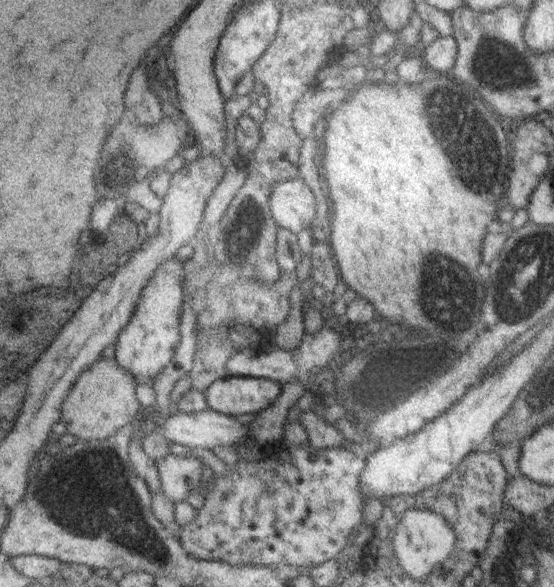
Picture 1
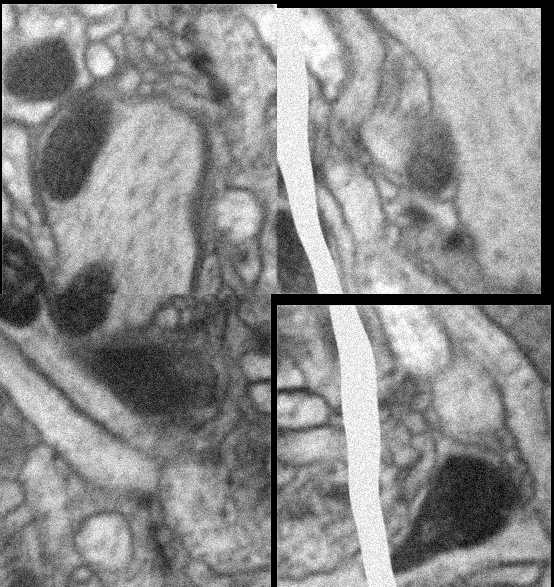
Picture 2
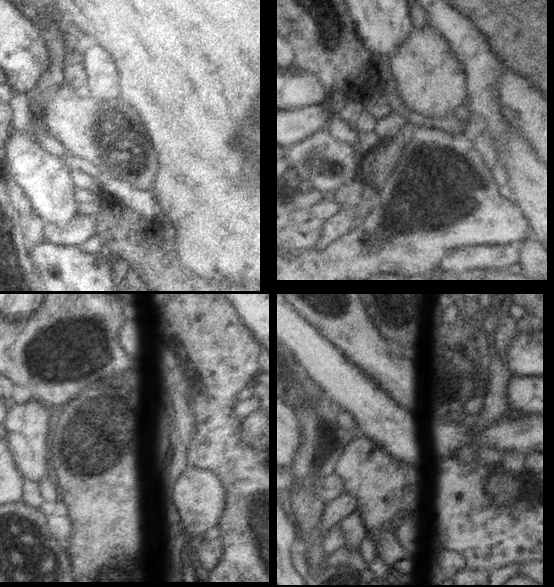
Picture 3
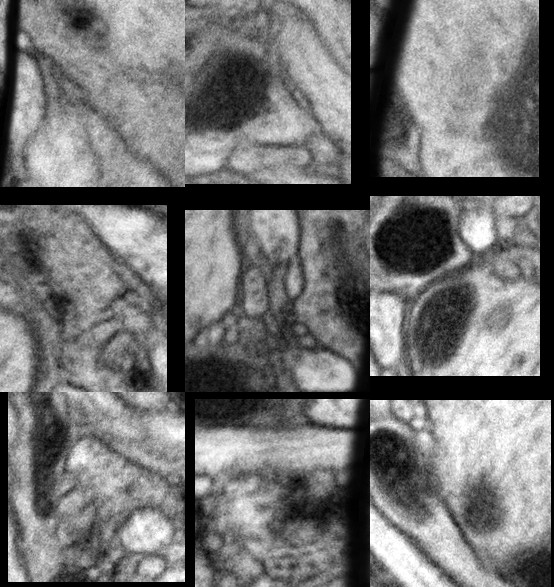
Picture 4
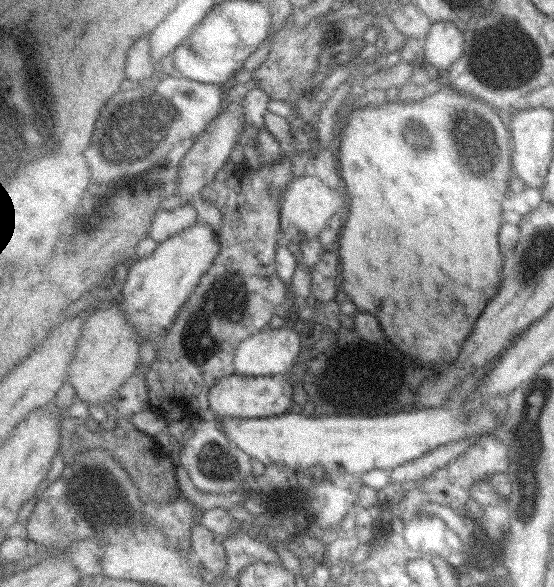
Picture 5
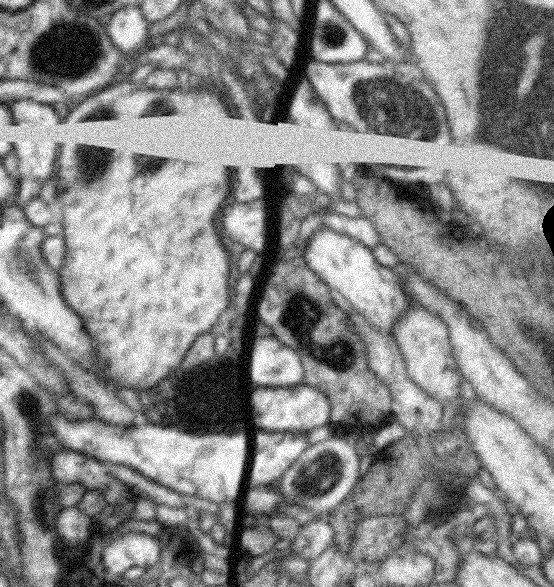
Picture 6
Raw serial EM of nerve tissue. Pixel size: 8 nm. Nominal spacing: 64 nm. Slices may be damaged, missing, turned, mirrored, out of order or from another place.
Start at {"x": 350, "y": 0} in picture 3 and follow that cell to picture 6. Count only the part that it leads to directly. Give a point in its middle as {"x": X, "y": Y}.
{"x": 347, "y": 266}

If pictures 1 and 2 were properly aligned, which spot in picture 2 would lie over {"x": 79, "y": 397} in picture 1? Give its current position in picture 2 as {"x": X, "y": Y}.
{"x": 489, "y": 404}

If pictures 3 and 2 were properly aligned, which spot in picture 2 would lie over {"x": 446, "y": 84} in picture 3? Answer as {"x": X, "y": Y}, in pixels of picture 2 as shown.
{"x": 485, "y": 398}

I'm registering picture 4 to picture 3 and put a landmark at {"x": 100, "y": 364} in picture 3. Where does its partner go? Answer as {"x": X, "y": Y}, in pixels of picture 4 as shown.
{"x": 444, "y": 258}

